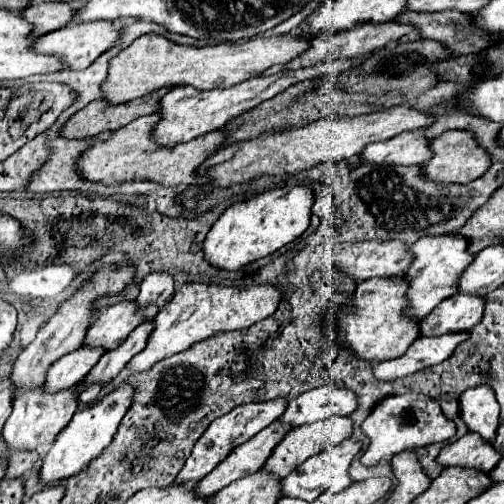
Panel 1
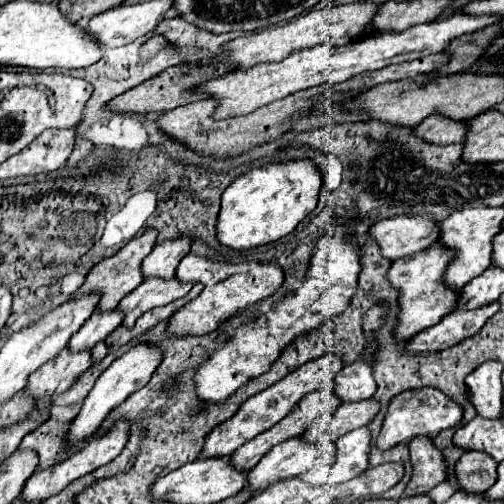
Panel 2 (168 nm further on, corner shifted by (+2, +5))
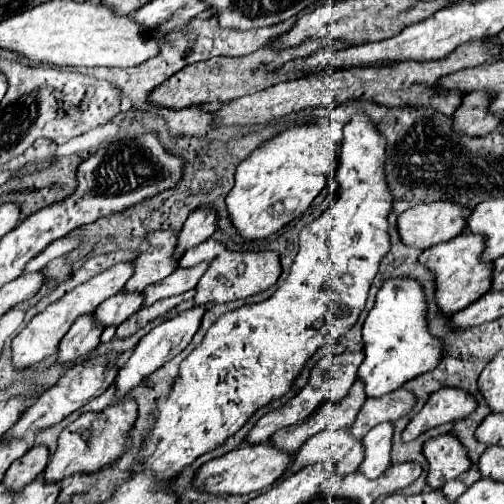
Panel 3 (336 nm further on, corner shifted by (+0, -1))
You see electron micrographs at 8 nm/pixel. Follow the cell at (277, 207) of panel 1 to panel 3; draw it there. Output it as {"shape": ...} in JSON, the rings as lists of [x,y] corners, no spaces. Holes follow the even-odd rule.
{"shape":[[[294,126],[286,132],[278,134],[276,138],[268,140],[264,146],[254,150],[236,170],[236,184],[226,196],[226,208],[228,216],[232,220],[232,226],[244,240],[266,240],[268,236],[280,232],[288,222],[294,218],[300,218],[314,198],[324,190],[326,178],[336,168],[338,156],[334,146],[324,138],[320,126]]]}

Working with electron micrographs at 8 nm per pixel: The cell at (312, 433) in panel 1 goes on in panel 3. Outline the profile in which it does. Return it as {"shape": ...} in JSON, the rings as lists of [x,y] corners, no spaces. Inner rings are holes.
{"shape":[[[402,388],[390,394],[378,396],[378,398],[368,398],[362,410],[358,412],[354,424],[350,426],[350,434],[354,434],[354,438],[360,440],[376,424],[392,422],[408,414],[414,404],[416,404],[416,398],[408,390],[402,390]]]}

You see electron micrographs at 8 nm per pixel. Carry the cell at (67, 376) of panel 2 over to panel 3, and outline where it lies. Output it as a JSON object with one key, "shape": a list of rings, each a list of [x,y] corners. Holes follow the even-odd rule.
{"shape":[[[92,314],[78,318],[70,332],[60,340],[58,346],[58,364],[70,364],[82,356],[90,356],[98,344],[100,344],[100,334],[102,334],[102,326],[94,324]]]}

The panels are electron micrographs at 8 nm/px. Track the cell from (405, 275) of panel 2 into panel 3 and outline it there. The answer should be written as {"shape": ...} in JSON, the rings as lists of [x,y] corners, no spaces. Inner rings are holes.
{"shape":[[[460,234],[446,244],[438,244],[438,246],[432,246],[432,248],[424,250],[418,256],[418,262],[422,266],[426,266],[434,276],[434,284],[436,284],[434,300],[438,304],[440,314],[452,316],[452,314],[464,310],[466,306],[470,306],[472,302],[476,302],[480,296],[484,296],[490,290],[492,266],[478,262],[482,250],[484,250],[484,242],[482,242],[480,236]]]}

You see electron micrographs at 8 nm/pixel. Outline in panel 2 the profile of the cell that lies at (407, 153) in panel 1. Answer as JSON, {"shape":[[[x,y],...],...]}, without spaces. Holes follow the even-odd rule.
{"shape":[[[428,116],[426,120],[422,120],[422,124],[418,126],[418,134],[422,138],[426,138],[430,144],[454,144],[454,142],[462,142],[464,134],[466,134],[466,126],[464,122],[456,122],[450,120],[446,116]]]}

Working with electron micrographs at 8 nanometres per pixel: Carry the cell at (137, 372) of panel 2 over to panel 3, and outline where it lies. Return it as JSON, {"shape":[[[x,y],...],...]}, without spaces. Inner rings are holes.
{"shape":[[[194,306],[192,310],[186,310],[170,320],[164,320],[162,324],[158,324],[156,328],[152,328],[140,342],[138,346],[134,348],[132,356],[126,360],[124,366],[120,366],[118,370],[118,376],[114,380],[114,386],[116,386],[116,400],[122,400],[134,386],[138,386],[138,382],[142,382],[142,378],[146,378],[150,372],[162,368],[170,358],[174,358],[180,350],[184,350],[184,346],[190,344],[192,336],[196,334],[198,326],[200,326],[200,320],[202,320],[202,314],[204,314],[206,306]]]}

